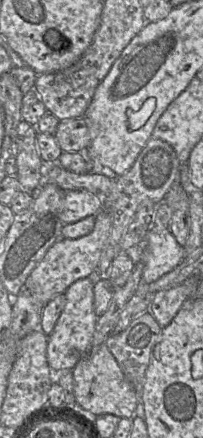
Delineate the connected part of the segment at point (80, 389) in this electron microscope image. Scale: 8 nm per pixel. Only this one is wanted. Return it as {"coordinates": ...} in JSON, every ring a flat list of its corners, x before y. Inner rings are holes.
{"coordinates":[[107,346,91,349,73,369,76,403,95,415,113,414,121,418,133,418,138,403,138,392,127,379]]}

